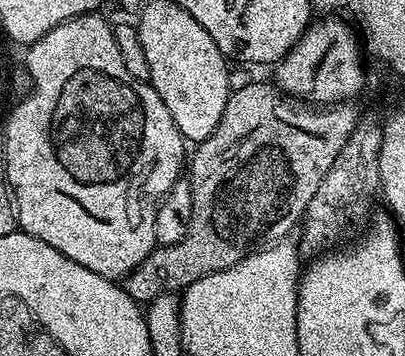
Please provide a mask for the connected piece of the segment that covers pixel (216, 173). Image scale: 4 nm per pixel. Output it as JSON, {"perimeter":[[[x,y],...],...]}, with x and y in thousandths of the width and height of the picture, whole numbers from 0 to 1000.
{"perimeter":[[[635,225],[607,247],[570,253],[536,360],[479,413],[481,435],[467,444],[477,607],[462,657],[437,685],[385,691],[348,742],[338,742],[338,753],[328,753],[328,764],[301,784],[299,801],[328,846],[370,854],[400,826],[449,820],[526,764],[575,753],[585,730],[701,677],[716,660],[709,654],[741,632],[758,576],[773,562],[773,539],[783,539],[802,483],[812,483],[822,449],[832,449],[842,404],[852,404],[872,371],[881,317],[867,292],[770,306],[659,230]]]}

